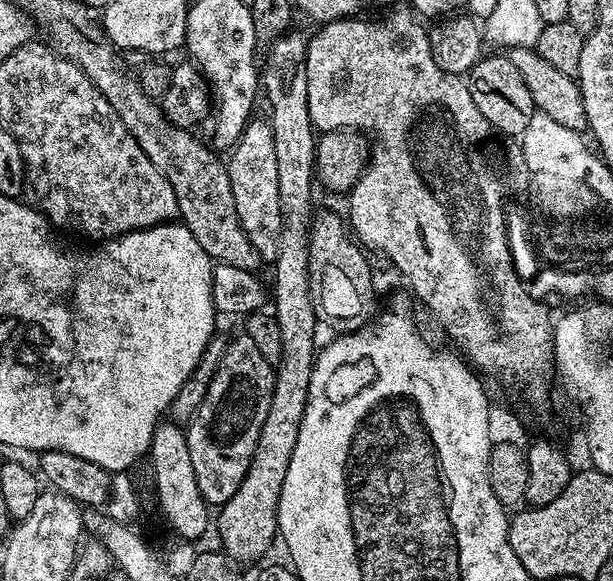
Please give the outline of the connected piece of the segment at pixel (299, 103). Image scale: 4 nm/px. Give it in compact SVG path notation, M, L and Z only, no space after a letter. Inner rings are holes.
M296 29L289 30L287 35L284 35L278 42L271 44L271 47L267 50L268 64L263 64L262 67L262 91L266 96L268 94L268 107L272 110L270 114L270 122L272 125L272 132L274 133L274 157L278 157L278 193L280 194L280 200L282 201L282 237L280 238L280 248L278 249L278 257L274 261L274 267L276 267L276 276L273 277L272 283L270 281L270 299L271 302L276 302L276 311L274 310L274 318L278 329L282 333L282 357L280 358L278 366L275 368L276 372L276 384L272 390L272 400L270 401L270 409L266 413L266 421L262 425L262 433L258 437L256 442L256 451L252 455L252 460L248 466L248 472L246 477L242 481L242 485L238 485L238 493L234 493L234 497L230 497L230 501L226 501L219 508L220 511L220 543L219 546L222 551L229 556L232 560L240 565L246 565L246 563L252 563L255 559L260 559L268 550L272 547L272 542L277 542L278 532L276 530L276 514L278 513L278 501L280 500L280 494L282 493L282 485L286 481L286 469L290 465L290 457L294 453L294 445L298 441L298 429L300 428L300 422L302 417L306 413L306 405L308 404L308 390L310 389L310 377L312 376L312 370L316 364L316 356L318 354L318 343L316 347L316 327L318 328L318 320L316 318L316 310L312 304L312 286L310 285L310 269L308 268L308 241L310 238L310 228L314 218L314 210L312 211L312 175L314 179L314 172L316 171L316 145L318 140L317 128L312 126L310 121L310 105L308 104L308 86L306 85L306 61L308 60L308 39L305 36L300 36Z

